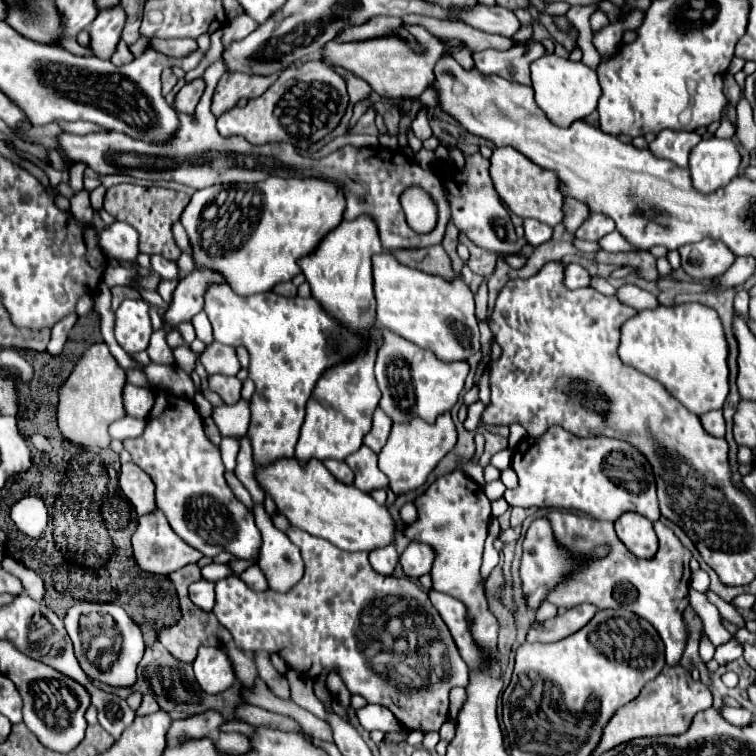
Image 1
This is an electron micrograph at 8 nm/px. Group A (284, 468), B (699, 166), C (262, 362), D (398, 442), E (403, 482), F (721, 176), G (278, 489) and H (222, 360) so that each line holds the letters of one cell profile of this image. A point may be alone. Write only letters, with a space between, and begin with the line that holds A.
A G
B F
C
D E
H

